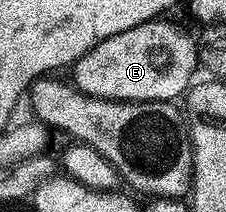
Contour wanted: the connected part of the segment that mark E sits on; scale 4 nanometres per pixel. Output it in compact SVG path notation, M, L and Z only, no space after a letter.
M169 18L148 20L139 26L131 26L131 30L123 30L123 34L115 34L103 42L99 42L87 54L83 54L72 65L71 77L76 91L86 96L95 96L99 100L167 100L176 101L176 96L184 97L194 79L193 71L198 71L197 40L189 37L181 28L176 28Z

